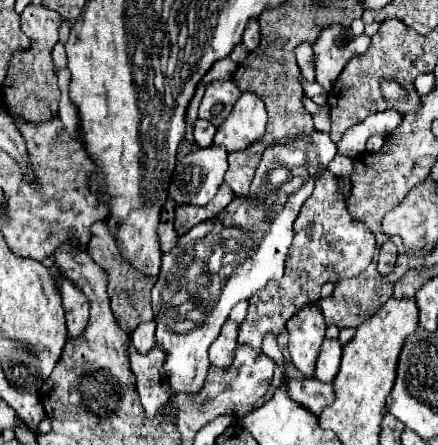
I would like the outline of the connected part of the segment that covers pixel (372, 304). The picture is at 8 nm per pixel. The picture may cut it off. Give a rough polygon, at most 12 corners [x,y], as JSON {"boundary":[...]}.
{"boundary":[[380,247],[359,277],[337,281],[319,299],[325,325],[359,327],[391,295],[381,277]]}

